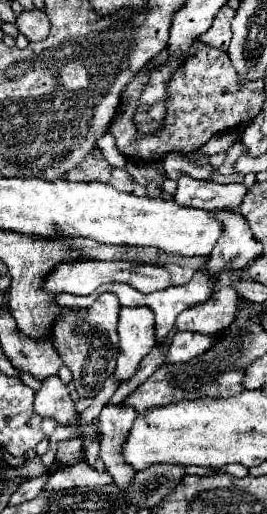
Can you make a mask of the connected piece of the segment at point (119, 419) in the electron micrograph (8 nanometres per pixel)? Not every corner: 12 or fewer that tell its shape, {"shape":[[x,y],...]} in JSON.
{"shape":[[106,405],[100,413],[100,459],[118,487],[136,471],[122,447],[136,411]]}

